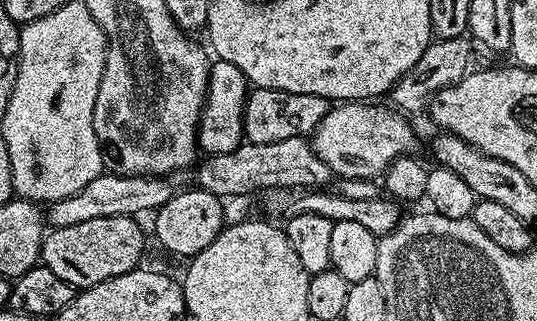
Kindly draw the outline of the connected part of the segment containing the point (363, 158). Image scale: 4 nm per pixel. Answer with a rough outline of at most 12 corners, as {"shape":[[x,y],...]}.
{"shape":[[379,103],[328,108],[310,143],[336,178],[379,179],[416,152]]}

